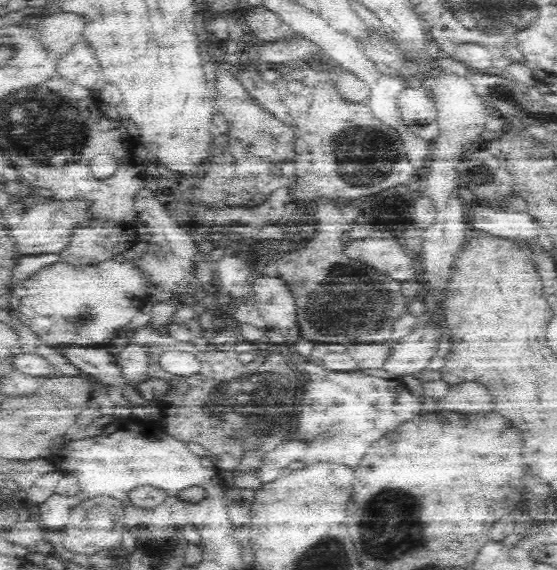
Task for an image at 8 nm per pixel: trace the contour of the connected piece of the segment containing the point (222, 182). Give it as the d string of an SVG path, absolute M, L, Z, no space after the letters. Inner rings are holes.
M218 66L215 72L216 118L227 122L228 142L224 148L212 154L206 164L200 168L200 180L192 186L194 200L222 208L222 206L262 206L272 192L297 188L299 181L297 170L294 170L293 128L274 116L270 110L258 104L256 98L245 89L236 70ZM210 170L210 174L208 174ZM274 172L279 172L276 176Z

